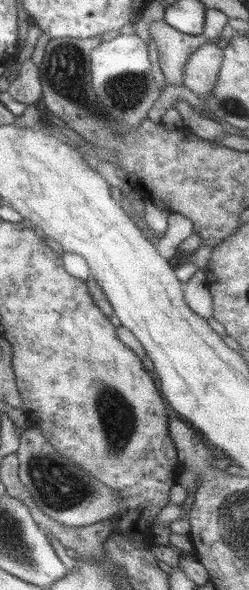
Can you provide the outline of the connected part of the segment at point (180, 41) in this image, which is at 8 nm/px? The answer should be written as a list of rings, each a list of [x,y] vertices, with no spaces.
[[[164,20],[150,25],[150,37],[156,42],[159,66],[168,85],[183,85],[185,67],[194,51],[212,42],[204,35],[187,35],[168,26]]]

